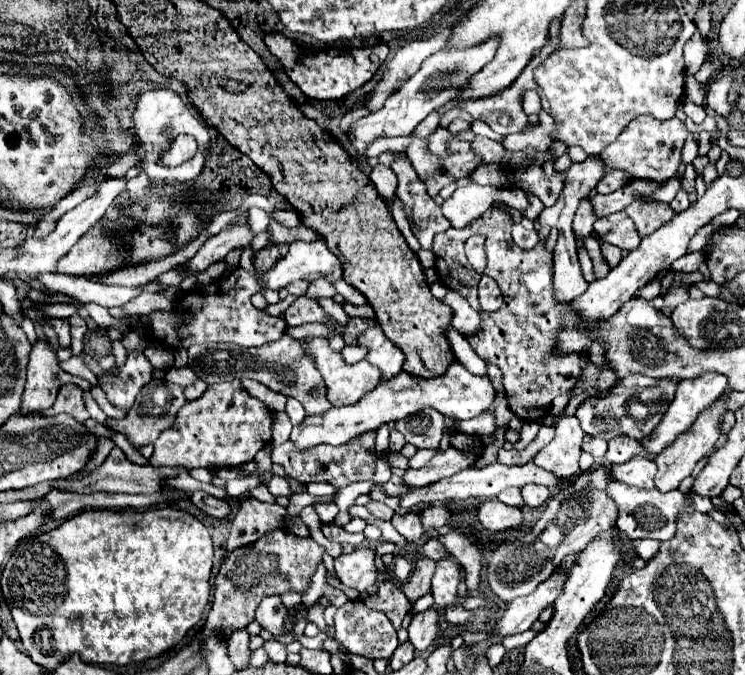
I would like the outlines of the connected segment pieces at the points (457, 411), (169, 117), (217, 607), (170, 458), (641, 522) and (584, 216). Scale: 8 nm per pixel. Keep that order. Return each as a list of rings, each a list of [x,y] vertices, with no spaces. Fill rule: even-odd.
[[[452,361],[446,369],[444,375],[434,377],[434,379],[422,379],[410,373],[400,373],[398,377],[392,377],[388,385],[378,385],[370,393],[366,393],[356,405],[344,405],[344,407],[332,407],[324,415],[312,415],[306,417],[300,425],[292,429],[290,439],[296,443],[298,449],[308,449],[320,443],[330,443],[330,445],[342,445],[348,443],[352,437],[374,431],[382,423],[398,421],[408,417],[408,413],[416,413],[426,407],[438,409],[442,415],[446,415],[452,421],[462,421],[462,419],[472,419],[472,415],[480,415],[486,411],[492,401],[494,401],[494,387],[488,377],[478,377],[472,375],[468,369],[462,367],[460,361]]]
[[[164,87],[164,89],[154,89],[154,91],[146,91],[140,95],[138,99],[138,105],[136,105],[136,111],[132,115],[134,119],[134,133],[136,133],[136,143],[138,147],[146,149],[146,155],[141,161],[142,170],[151,179],[151,182],[160,183],[162,180],[176,181],[179,183],[186,183],[196,179],[204,167],[204,157],[208,153],[208,141],[210,141],[210,135],[208,135],[208,127],[204,125],[204,121],[200,117],[196,117],[192,113],[192,109],[188,105],[182,103],[180,95],[170,89],[170,87]],[[180,133],[188,133],[188,135],[194,135],[196,141],[198,141],[198,147],[200,151],[196,153],[194,159],[178,165],[178,167],[158,167],[156,165],[156,159],[160,155],[160,151],[164,151],[168,147],[168,143],[180,135]]]
[[[276,529],[266,533],[258,541],[234,549],[224,561],[216,575],[216,591],[214,603],[204,623],[204,631],[208,629],[224,629],[228,635],[232,629],[246,627],[254,621],[254,611],[264,597],[282,595],[286,591],[304,593],[310,585],[316,567],[322,563],[326,549],[312,539],[298,537],[286,529]]]
[[[240,381],[208,385],[202,397],[186,401],[176,415],[172,429],[160,433],[154,443],[154,453],[148,465],[188,465],[220,469],[238,467],[254,459],[254,455],[270,441],[272,435],[272,411],[258,399],[250,397]]]
[[[612,481],[612,485],[608,485],[608,495],[614,499],[614,503],[618,507],[618,527],[630,539],[642,539],[642,537],[650,537],[650,539],[658,539],[658,541],[672,539],[676,517],[688,505],[688,501],[690,501],[690,507],[700,513],[708,513],[714,509],[712,499],[702,497],[698,493],[684,493],[680,489],[660,493],[658,489],[636,489],[636,487],[624,485],[620,481]]]
[[[586,195],[586,197],[580,199],[580,205],[578,205],[576,215],[574,215],[574,223],[572,223],[572,225],[574,225],[576,235],[578,235],[580,239],[588,237],[588,235],[592,233],[594,221],[596,221],[596,213],[594,213],[594,209],[592,209],[590,195]]]

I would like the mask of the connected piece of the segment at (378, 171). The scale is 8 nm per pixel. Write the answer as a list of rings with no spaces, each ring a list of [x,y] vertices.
[[[376,165],[370,173],[370,181],[376,185],[378,193],[384,197],[384,199],[392,199],[394,193],[396,193],[396,175],[390,167],[386,165]]]

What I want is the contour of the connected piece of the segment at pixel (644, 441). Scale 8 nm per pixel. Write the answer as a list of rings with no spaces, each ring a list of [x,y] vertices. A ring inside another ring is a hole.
[[[706,373],[700,375],[696,379],[688,379],[688,381],[680,381],[678,389],[676,389],[676,397],[672,399],[666,415],[662,417],[662,421],[656,425],[656,429],[640,439],[640,445],[646,453],[650,455],[658,455],[662,449],[666,449],[678,435],[682,435],[688,425],[692,425],[692,421],[696,419],[696,413],[700,413],[700,409],[708,407],[712,401],[716,401],[724,391],[728,389],[728,381],[724,375],[716,375],[716,373]]]

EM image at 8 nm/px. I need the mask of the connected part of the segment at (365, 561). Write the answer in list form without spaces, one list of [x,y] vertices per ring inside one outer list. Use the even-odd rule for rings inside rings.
[[[360,547],[360,549],[352,551],[350,555],[336,557],[334,567],[336,567],[338,579],[344,585],[348,585],[360,593],[366,591],[370,585],[374,585],[378,581],[374,557],[376,557],[376,551],[370,547]]]

